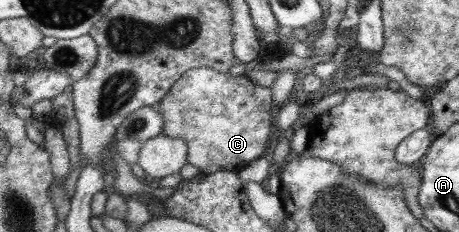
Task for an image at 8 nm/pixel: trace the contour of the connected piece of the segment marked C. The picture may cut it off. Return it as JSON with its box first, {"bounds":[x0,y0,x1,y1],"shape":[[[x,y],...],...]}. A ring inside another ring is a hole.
{"bounds":[156,67,272,173],"shape":[[[208,67],[192,68],[174,84],[156,106],[164,118],[164,136],[183,139],[188,145],[187,163],[196,166],[201,173],[238,172],[248,167],[254,160],[263,157],[264,150],[272,134],[272,89],[256,86],[245,74],[232,76],[228,72],[218,72]]]}

